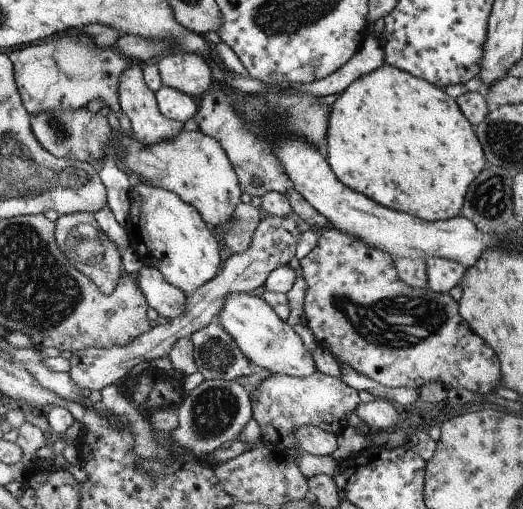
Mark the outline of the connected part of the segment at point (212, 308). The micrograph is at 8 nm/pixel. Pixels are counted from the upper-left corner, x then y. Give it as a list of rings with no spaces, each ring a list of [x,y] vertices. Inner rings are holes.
[[[294,212],[288,217],[273,216],[262,219],[254,231],[249,249],[246,249],[244,253],[233,254],[224,261],[224,265],[220,267],[218,275],[212,281],[186,294],[186,309],[182,315],[144,331],[142,336],[130,341],[126,347],[85,348],[74,352],[70,359],[70,371],[68,371],[72,383],[78,385],[78,389],[88,388],[92,392],[100,392],[106,386],[114,385],[124,379],[128,370],[142,361],[151,362],[158,357],[169,357],[178,339],[191,337],[198,329],[203,329],[206,325],[216,321],[218,313],[224,307],[226,297],[232,293],[238,293],[238,295],[260,293],[270,273],[278,267],[288,266],[294,259],[296,246],[301,238],[301,233],[298,231],[300,221],[302,219]]]

